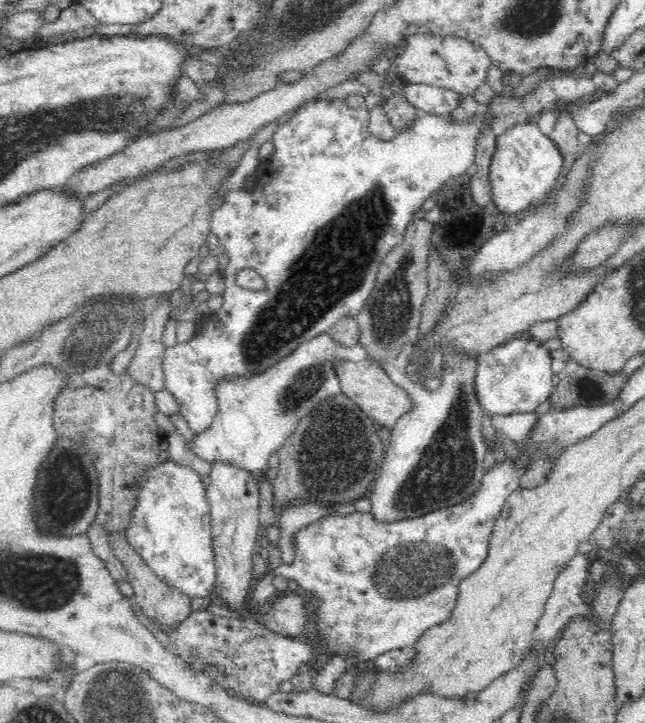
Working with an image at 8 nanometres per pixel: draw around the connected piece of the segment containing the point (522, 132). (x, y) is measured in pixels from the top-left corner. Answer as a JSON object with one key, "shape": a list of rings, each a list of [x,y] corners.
{"shape":[[[518,122],[516,126],[497,137],[491,160],[492,206],[506,214],[533,211],[552,197],[554,185],[562,181],[563,156],[556,143],[538,129],[537,123]]]}

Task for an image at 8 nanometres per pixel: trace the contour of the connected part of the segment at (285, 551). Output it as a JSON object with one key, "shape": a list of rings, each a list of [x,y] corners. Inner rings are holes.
{"shape":[[[294,501],[288,508],[280,511],[279,550],[282,554],[282,564],[294,562],[293,538],[299,530],[334,512],[333,506],[326,506],[322,503],[300,503],[300,501]]]}

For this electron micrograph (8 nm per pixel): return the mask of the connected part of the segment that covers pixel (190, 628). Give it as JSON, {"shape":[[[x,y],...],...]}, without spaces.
{"shape":[[[202,607],[192,611],[186,620],[175,630],[175,644],[178,656],[184,659],[194,670],[208,675],[216,684],[222,685],[226,690],[232,688],[241,698],[257,704],[264,704],[266,698],[279,690],[280,682],[289,681],[302,666],[310,660],[316,660],[322,655],[322,648],[316,650],[306,642],[293,640],[291,637],[276,634],[264,628],[257,615],[246,615],[240,618],[227,618],[214,615]]]}

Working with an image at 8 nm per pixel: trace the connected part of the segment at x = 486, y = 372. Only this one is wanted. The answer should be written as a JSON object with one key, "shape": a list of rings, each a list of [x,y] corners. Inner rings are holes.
{"shape":[[[523,335],[500,344],[478,360],[475,391],[481,407],[488,414],[529,413],[542,402],[551,400],[553,379],[550,350],[542,342]]]}

